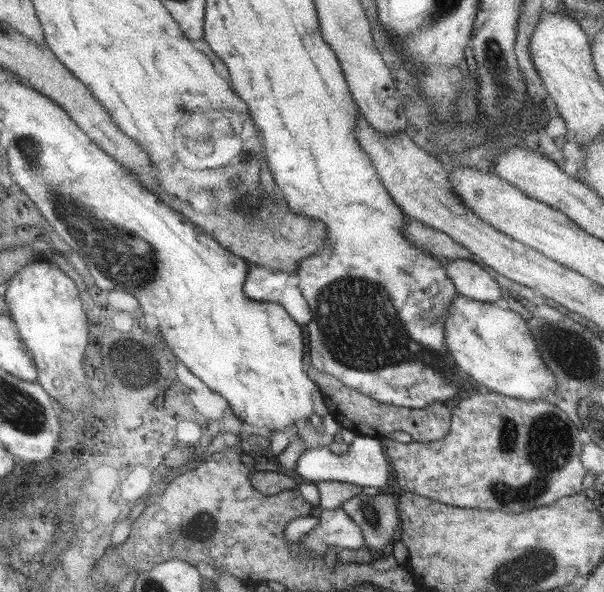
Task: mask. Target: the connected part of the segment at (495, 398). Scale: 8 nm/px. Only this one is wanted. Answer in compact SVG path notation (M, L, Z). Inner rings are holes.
M469 390L469 394L452 408L451 426L442 439L432 442L412 440L410 443L387 437L380 439L402 492L412 492L454 507L522 513L562 497L580 494L582 479L587 473L580 459L583 450L578 436L580 430L581 427L564 410L544 398L524 401L492 391Z

